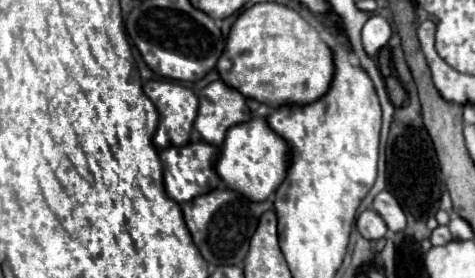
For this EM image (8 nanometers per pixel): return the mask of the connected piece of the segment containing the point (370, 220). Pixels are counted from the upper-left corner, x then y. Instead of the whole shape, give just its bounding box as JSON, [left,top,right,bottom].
[356,209,388,241]

